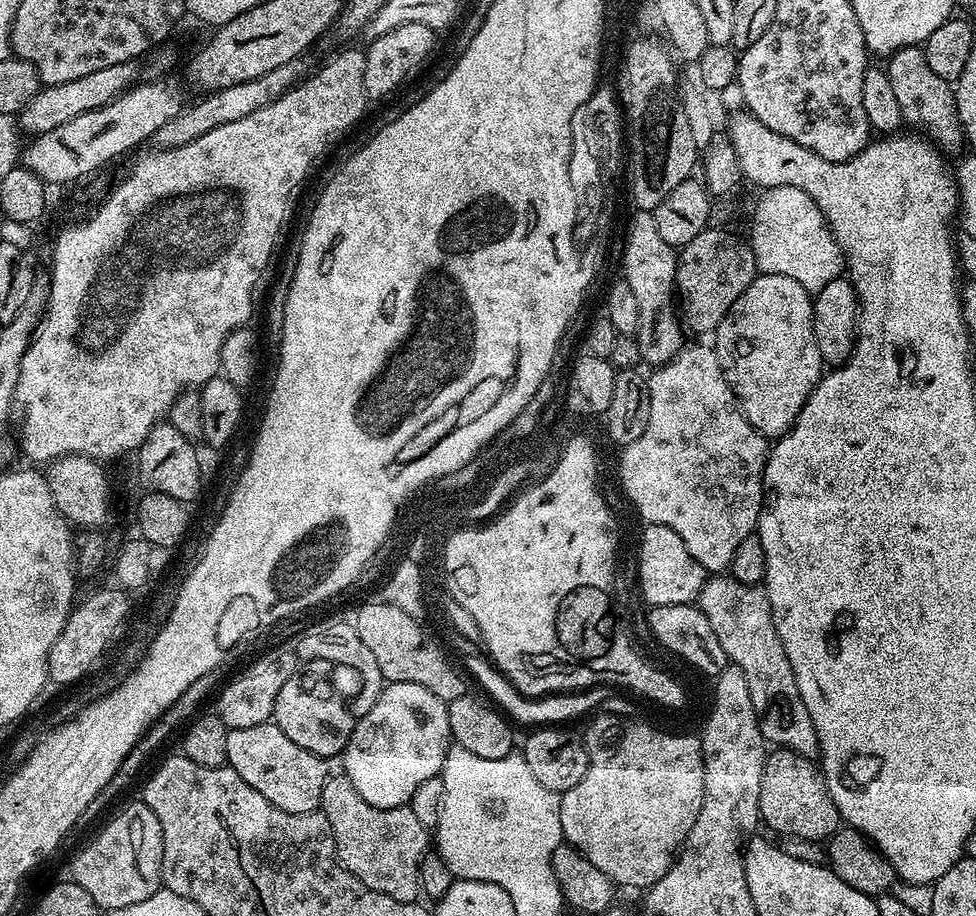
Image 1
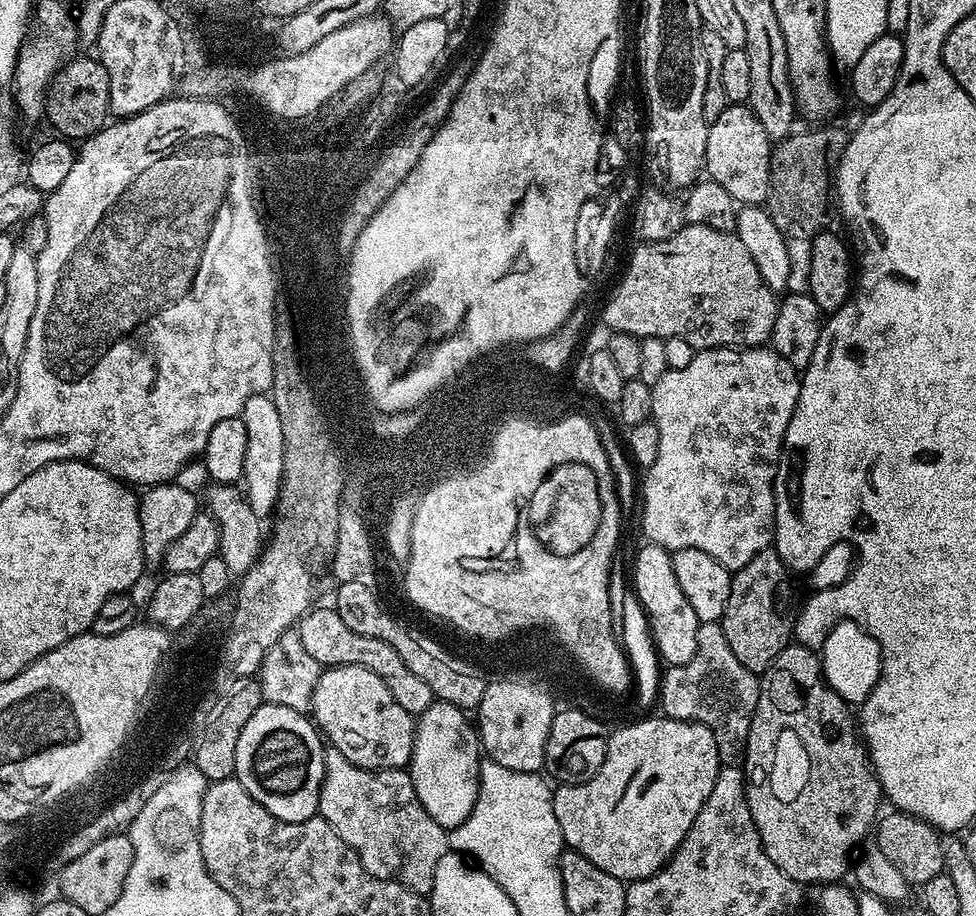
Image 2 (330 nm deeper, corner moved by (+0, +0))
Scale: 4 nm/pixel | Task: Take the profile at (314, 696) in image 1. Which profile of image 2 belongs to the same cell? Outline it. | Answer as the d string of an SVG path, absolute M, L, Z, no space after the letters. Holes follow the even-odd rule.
M338 664L321 671L310 716L323 739L360 768L407 769L412 763L416 720L394 702L386 682L366 666Z

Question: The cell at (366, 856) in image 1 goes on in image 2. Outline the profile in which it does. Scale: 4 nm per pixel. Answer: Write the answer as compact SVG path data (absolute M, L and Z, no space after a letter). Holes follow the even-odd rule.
M325 747L318 816L334 826L338 838L353 848L370 874L398 882L423 897L431 893L434 869L442 854L450 851L448 832L426 814L405 769L360 768L337 748Z

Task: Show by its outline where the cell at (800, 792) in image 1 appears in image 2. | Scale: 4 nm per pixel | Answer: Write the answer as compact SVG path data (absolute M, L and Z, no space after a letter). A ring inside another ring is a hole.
M789 643L787 648L783 648L776 655L774 662L770 662L768 669L759 677L759 682L758 706L754 710L754 718L750 722L750 734L747 744L744 745L742 767L750 814L754 818L758 838L766 850L766 858L770 858L770 862L774 862L774 866L778 866L778 870L782 870L782 874L786 874L791 880L797 880L801 886L808 886L808 884L823 886L843 881L845 879L843 876L847 872L849 875L850 872L850 857L865 843L864 835L867 832L869 835L873 831L878 820L878 813L881 811L880 800L882 804L880 779L876 776L876 771L872 769L872 761L868 759L868 749L858 731L857 717L849 703L828 685L821 668L821 657L813 649L807 648L805 644Z

